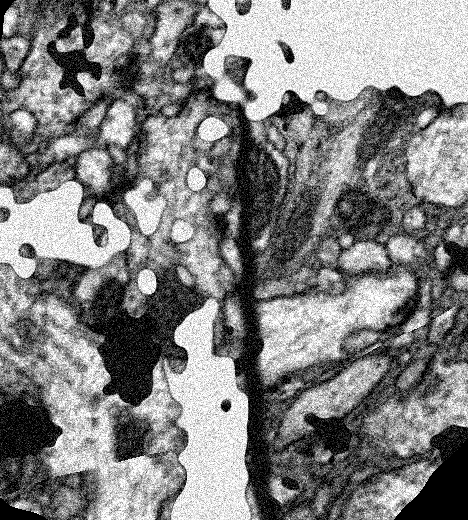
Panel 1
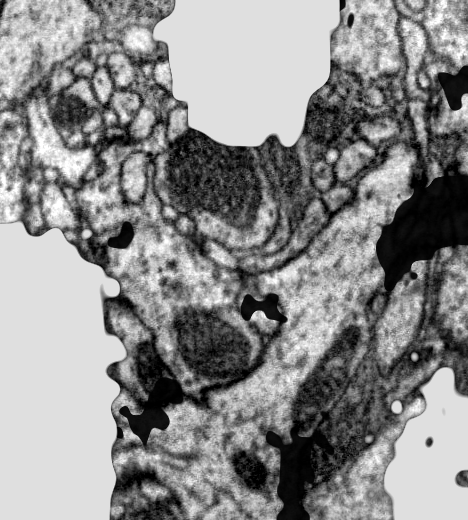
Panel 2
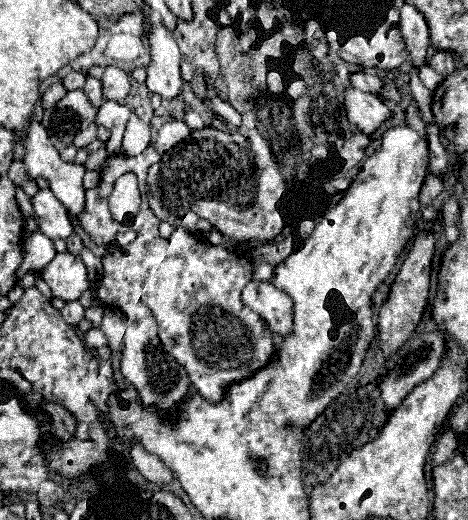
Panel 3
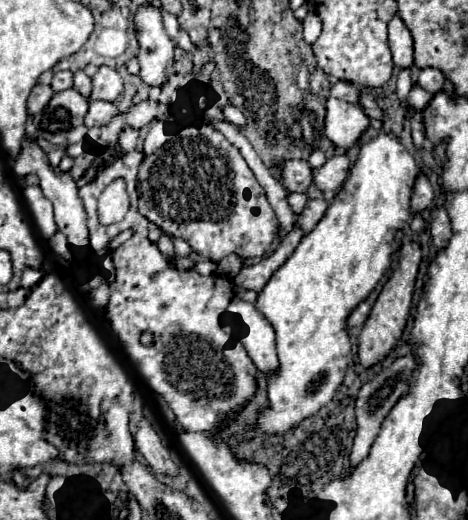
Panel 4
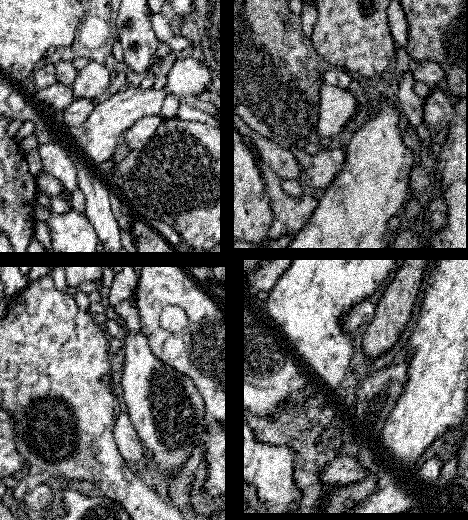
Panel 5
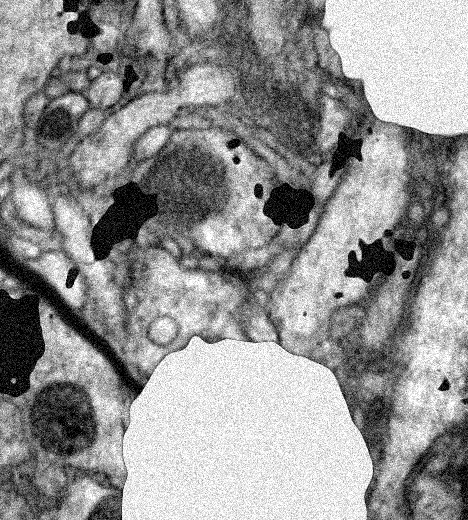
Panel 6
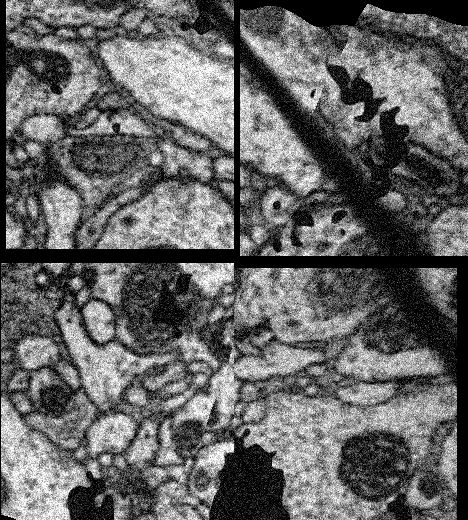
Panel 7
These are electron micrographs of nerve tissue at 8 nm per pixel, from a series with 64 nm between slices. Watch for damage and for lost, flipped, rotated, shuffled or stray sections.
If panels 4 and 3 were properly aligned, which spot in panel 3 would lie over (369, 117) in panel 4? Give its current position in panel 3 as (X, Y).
(382, 101)

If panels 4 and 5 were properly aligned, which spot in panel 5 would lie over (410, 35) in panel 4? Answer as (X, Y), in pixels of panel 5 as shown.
(408, 23)

